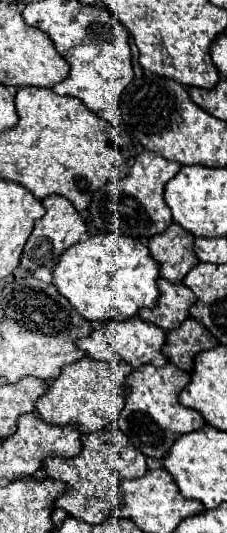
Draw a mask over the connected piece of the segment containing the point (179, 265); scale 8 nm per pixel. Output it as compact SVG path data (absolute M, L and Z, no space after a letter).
M172 222L162 234L150 238L148 248L152 258L160 264L160 276L168 282L182 282L184 274L198 264L192 252L194 236L186 232L180 224Z

